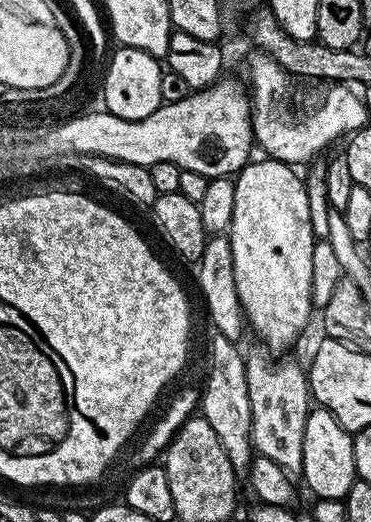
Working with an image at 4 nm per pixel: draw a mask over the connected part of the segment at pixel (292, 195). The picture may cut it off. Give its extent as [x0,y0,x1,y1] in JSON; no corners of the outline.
[228,157,315,353]

